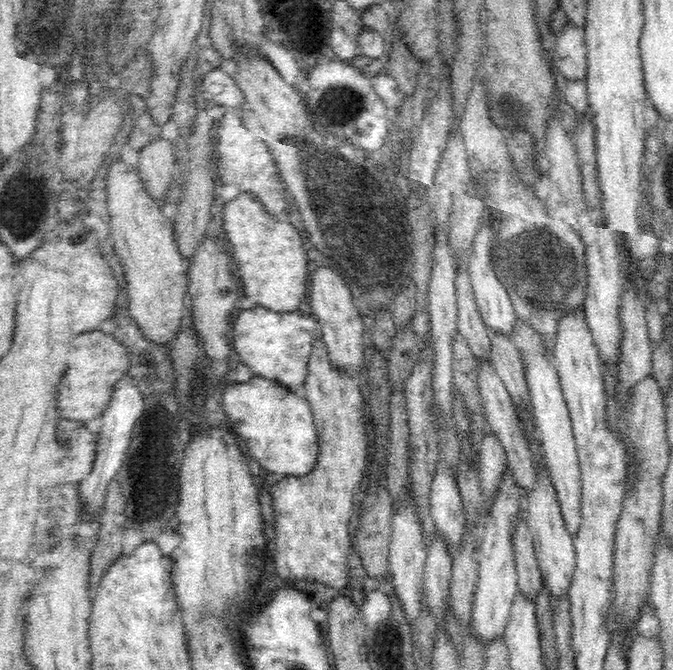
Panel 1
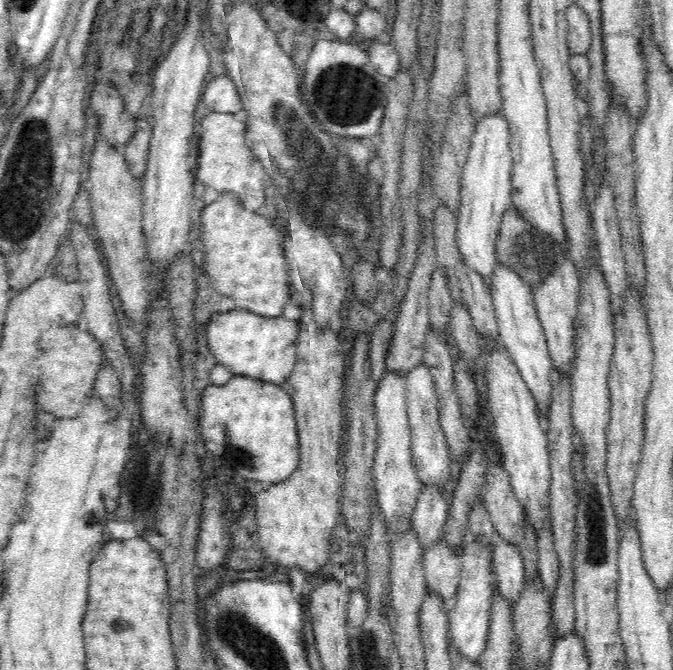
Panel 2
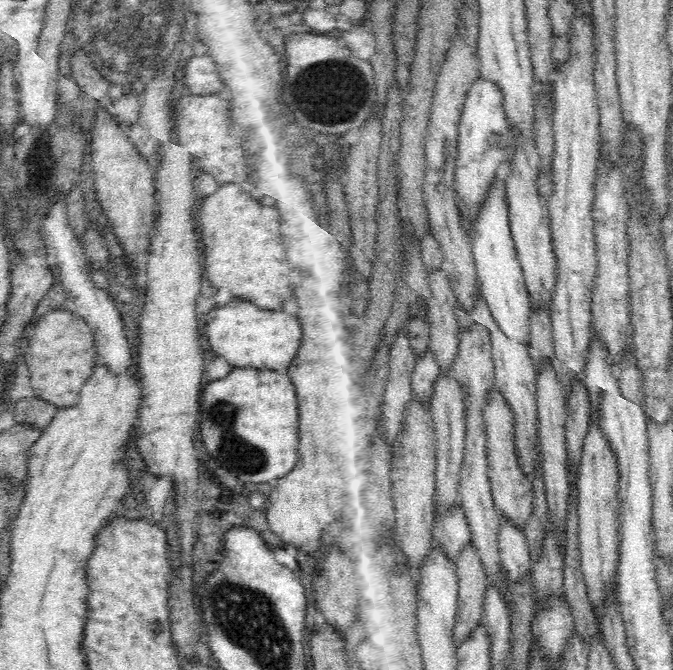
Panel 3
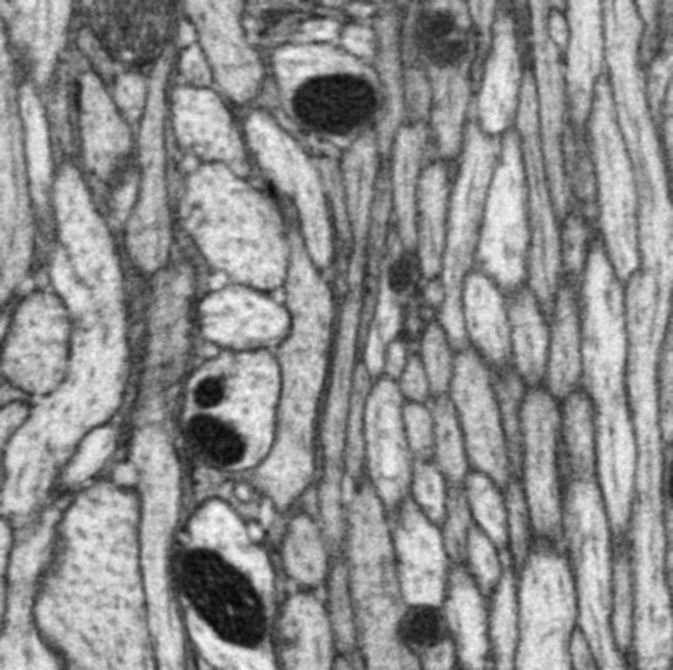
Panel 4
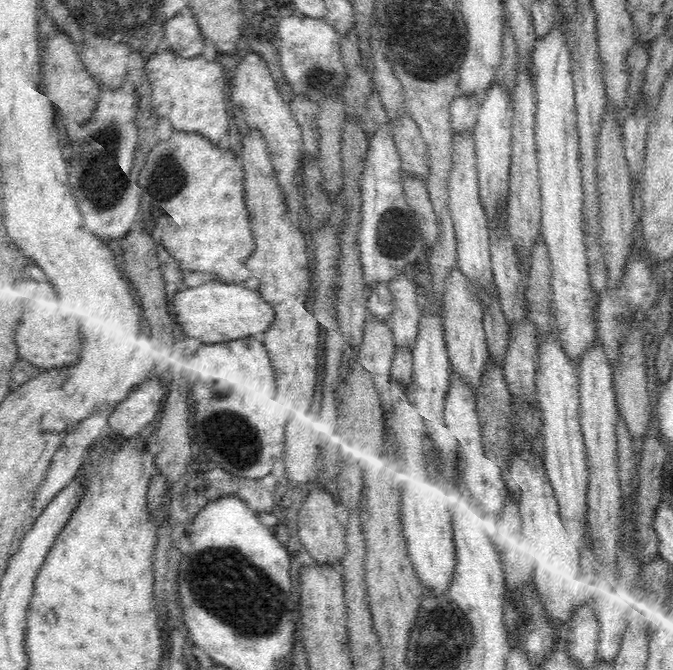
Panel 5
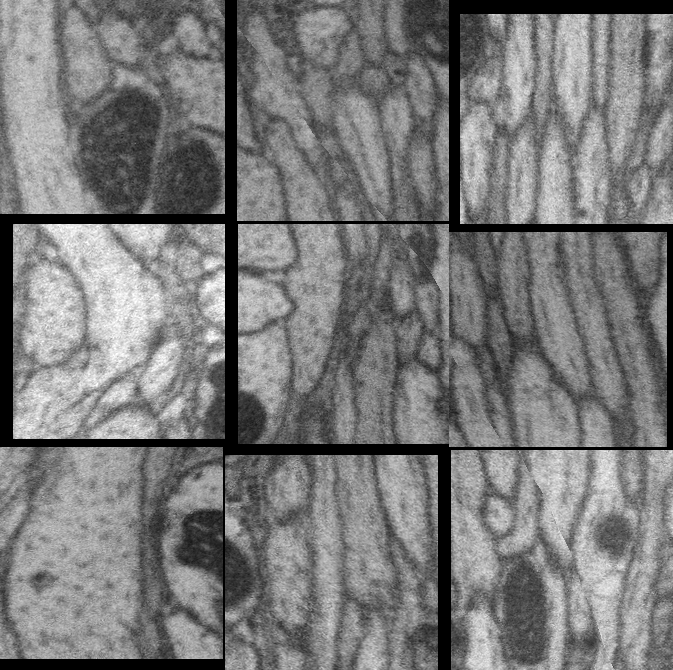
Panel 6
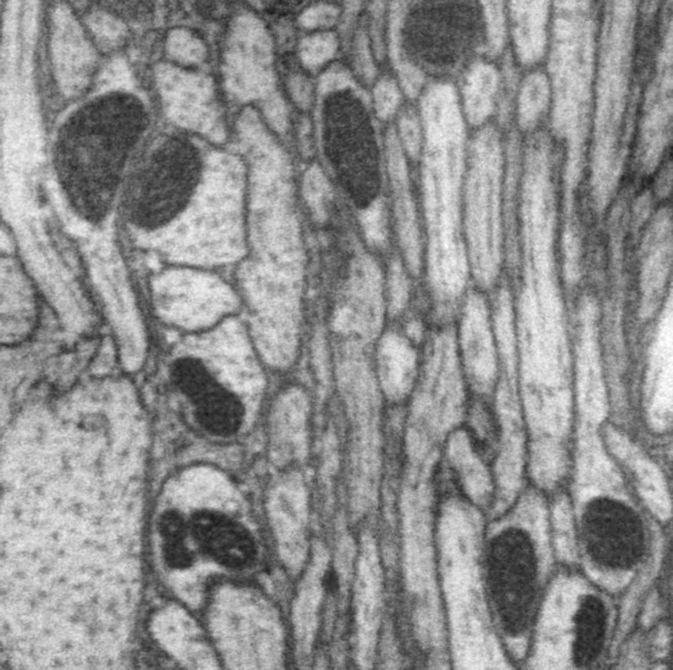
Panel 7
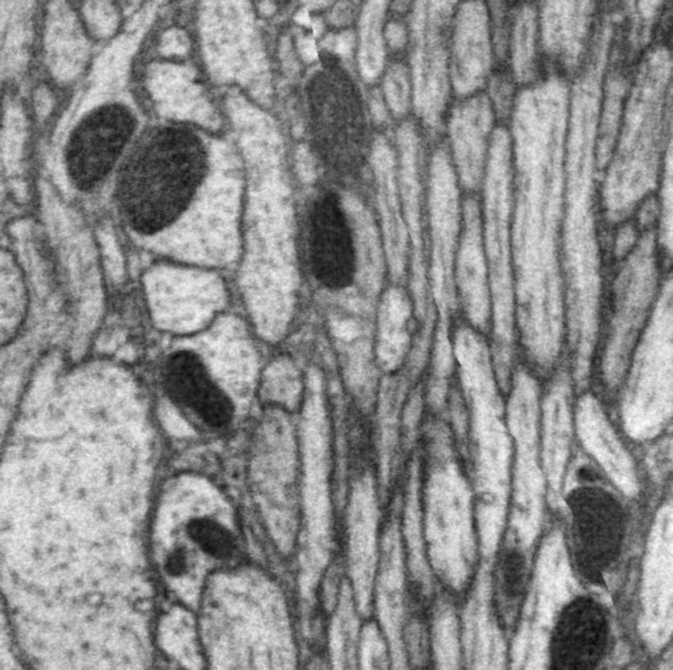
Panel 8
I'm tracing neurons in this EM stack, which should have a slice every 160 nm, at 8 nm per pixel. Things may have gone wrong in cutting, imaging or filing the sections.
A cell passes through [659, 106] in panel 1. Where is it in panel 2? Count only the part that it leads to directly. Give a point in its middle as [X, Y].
[670, 17]

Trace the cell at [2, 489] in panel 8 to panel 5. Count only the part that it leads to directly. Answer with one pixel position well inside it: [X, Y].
[93, 646]

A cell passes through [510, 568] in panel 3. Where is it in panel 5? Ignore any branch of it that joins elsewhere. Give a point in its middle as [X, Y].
[482, 475]

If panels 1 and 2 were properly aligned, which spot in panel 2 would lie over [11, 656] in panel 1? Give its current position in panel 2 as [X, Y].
[3, 666]

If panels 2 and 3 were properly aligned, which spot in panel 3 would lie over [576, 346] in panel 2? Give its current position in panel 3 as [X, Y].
[566, 346]

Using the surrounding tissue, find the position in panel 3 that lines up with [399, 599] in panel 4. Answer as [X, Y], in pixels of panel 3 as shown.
[408, 602]

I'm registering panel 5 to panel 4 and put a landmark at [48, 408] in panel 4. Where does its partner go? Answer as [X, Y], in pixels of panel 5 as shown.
[73, 397]

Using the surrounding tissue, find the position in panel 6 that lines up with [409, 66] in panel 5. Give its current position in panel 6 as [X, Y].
[429, 45]

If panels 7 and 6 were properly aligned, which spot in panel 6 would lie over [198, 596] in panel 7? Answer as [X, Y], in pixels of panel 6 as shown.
[193, 590]

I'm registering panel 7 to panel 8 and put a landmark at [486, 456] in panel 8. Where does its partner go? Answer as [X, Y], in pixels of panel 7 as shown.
[484, 455]

